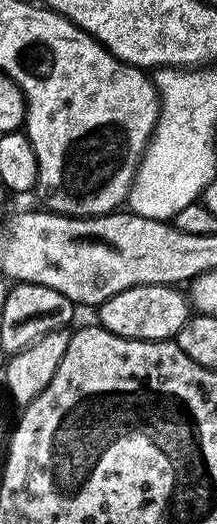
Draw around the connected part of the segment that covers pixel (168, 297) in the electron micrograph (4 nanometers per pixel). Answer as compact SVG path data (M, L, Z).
M139 286L105 302L99 307L98 314L99 325L114 336L139 342L171 342L186 328L194 311L189 295L183 289L174 286Z

